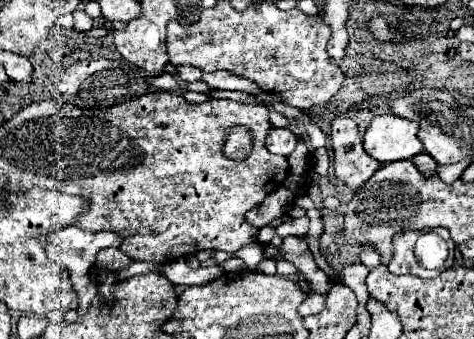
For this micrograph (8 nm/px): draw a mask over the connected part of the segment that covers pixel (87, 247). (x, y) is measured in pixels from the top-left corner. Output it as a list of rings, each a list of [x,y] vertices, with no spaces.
[[[70,227],[70,229],[62,229],[58,233],[50,235],[50,243],[48,243],[48,255],[60,263],[64,263],[70,269],[70,277],[74,283],[76,293],[80,295],[80,307],[78,307],[78,315],[82,317],[84,313],[88,313],[90,301],[94,299],[94,295],[98,293],[98,287],[86,277],[86,273],[94,267],[96,263],[96,255],[98,251],[106,249],[106,247],[120,247],[124,241],[122,235],[112,233],[112,231],[88,231],[88,229],[80,229],[80,227]]]

